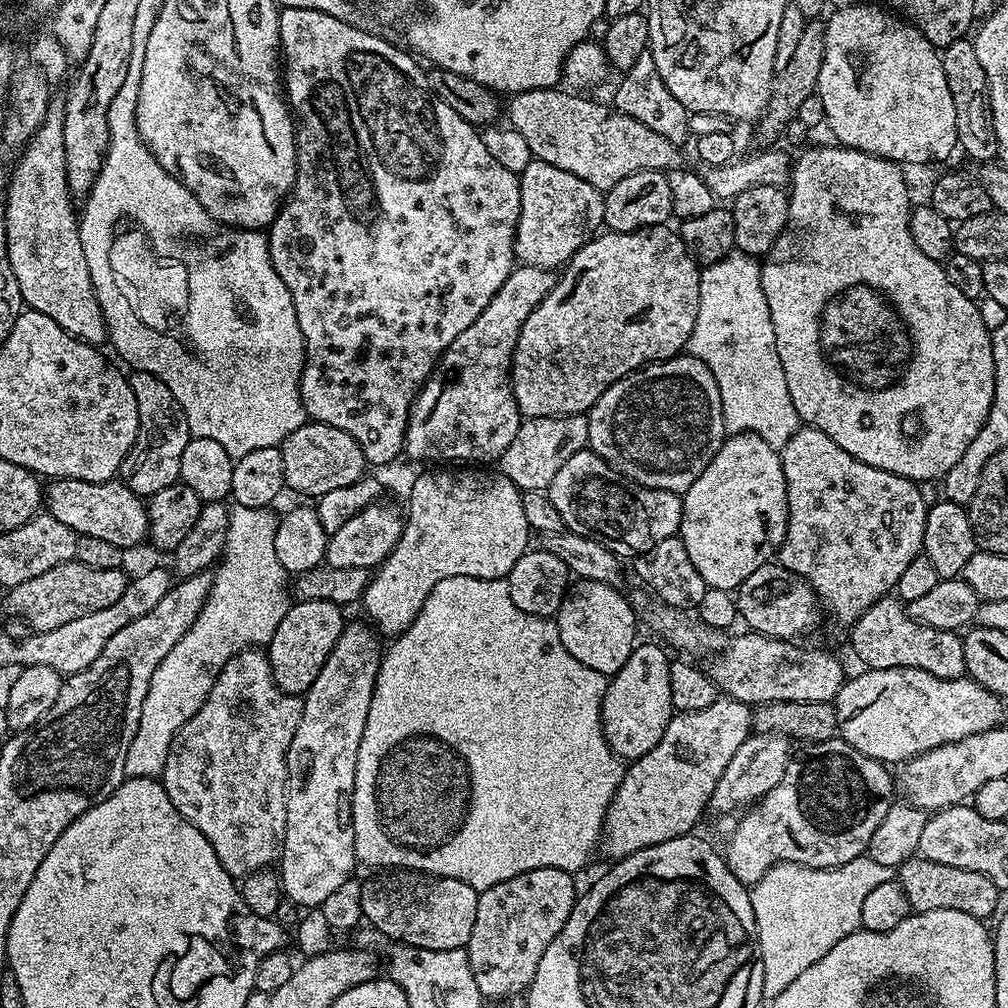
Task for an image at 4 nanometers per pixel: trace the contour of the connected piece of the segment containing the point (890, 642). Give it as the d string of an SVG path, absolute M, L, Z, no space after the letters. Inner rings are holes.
M889 594L874 602L874 606L870 606L870 610L866 610L866 614L851 625L850 632L852 648L865 669L913 668L926 670L926 674L934 674L934 678L943 680L959 680L966 673L963 639L956 632L914 622L914 618L908 616L905 605L895 595Z

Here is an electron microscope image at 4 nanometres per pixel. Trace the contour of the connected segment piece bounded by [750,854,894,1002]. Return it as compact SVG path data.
M867 854L837 868L807 868L778 863L758 883L751 885L752 909L760 943L764 1000L776 999L802 970L814 966L830 946L860 928L862 902L870 890L893 879L893 869L881 866Z

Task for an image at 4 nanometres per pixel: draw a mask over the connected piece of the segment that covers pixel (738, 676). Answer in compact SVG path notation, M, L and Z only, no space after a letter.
M745 631L745 636L736 636L727 641L726 647L715 657L710 667L710 675L717 689L725 697L737 700L749 706L773 704L774 702L822 702L835 701L844 685L846 673L836 656L823 652L820 648L799 648L799 643L791 640L775 640L773 636L763 636L760 632Z

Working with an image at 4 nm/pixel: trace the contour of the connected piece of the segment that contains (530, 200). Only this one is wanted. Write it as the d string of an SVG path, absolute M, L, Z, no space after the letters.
M535 158L518 175L520 217L516 227L517 261L549 270L559 269L603 225L604 198L601 189L590 186L590 182L566 170L558 170L558 166L550 166L550 162Z

